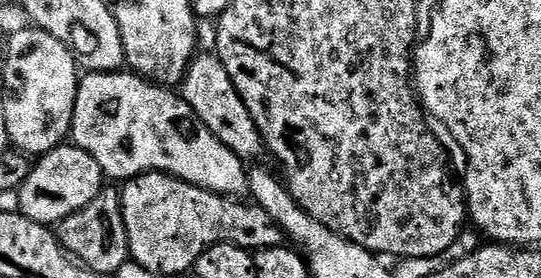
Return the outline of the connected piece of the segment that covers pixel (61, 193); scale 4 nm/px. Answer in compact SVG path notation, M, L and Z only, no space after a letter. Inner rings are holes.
M62 145L32 164L29 176L17 191L17 207L20 214L31 221L56 225L71 213L86 207L96 195L102 194L101 182L103 176L99 165L82 147Z

